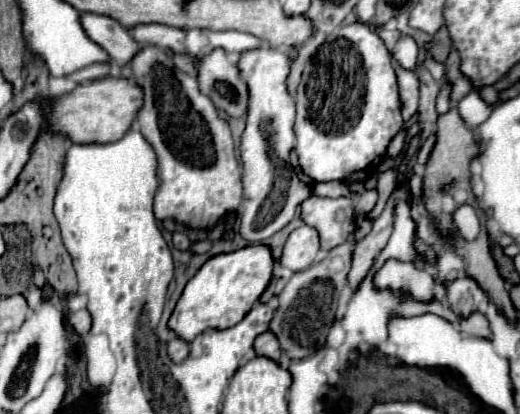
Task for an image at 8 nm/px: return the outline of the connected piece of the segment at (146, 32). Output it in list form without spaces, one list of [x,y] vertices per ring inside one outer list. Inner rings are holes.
[[[147,23],[147,25],[137,25],[131,29],[133,39],[141,45],[157,45],[157,47],[167,47],[173,53],[185,53],[183,41],[185,33],[181,29],[169,27],[169,25],[157,25],[157,23]]]

